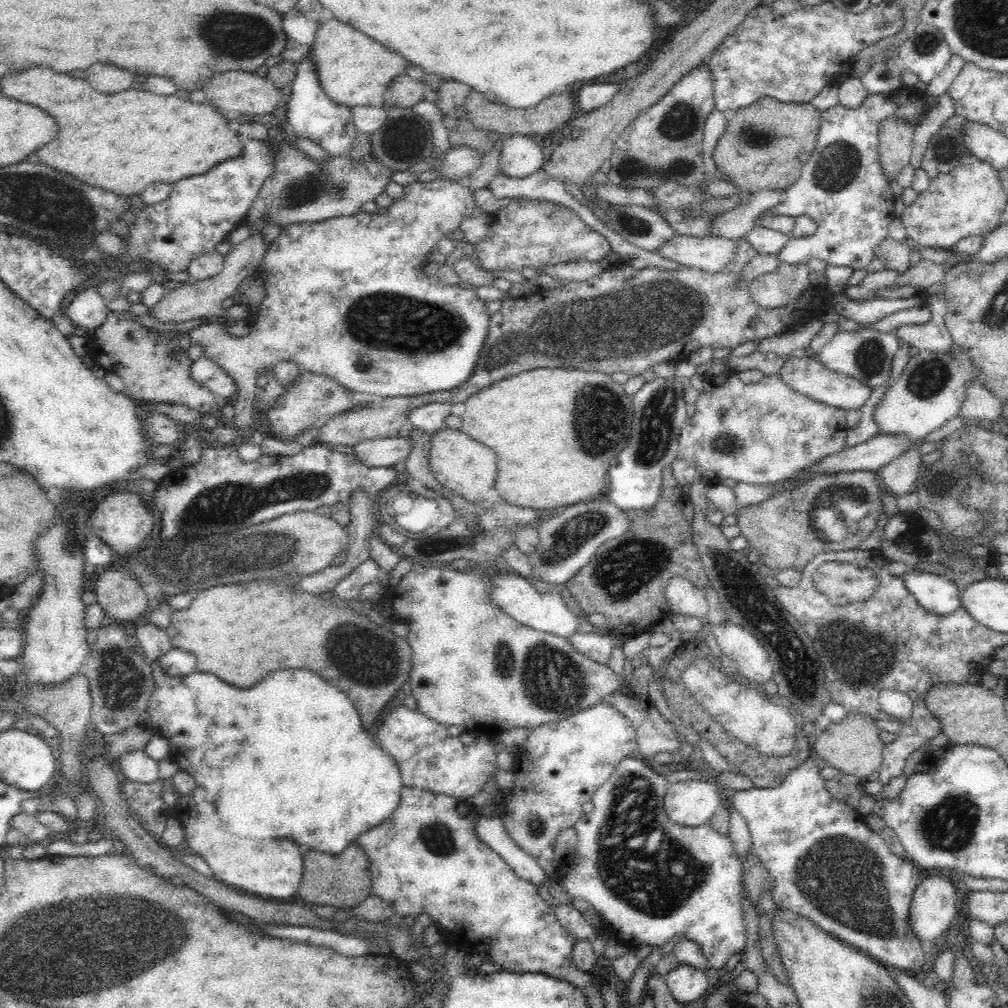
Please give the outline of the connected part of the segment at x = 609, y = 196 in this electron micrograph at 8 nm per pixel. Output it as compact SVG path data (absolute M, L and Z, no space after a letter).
M609 181L606 185L598 185L596 194L598 200L606 201L611 206L634 206L635 208L642 206L652 209L654 213L658 213L663 218L663 214L659 210L660 205L656 203L656 197L642 188L622 188Z

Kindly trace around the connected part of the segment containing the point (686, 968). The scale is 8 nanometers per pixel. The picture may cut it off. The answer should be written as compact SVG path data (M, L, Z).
M678 964L664 976L664 979L672 996L680 1004L698 1000L710 988L706 970L688 964Z

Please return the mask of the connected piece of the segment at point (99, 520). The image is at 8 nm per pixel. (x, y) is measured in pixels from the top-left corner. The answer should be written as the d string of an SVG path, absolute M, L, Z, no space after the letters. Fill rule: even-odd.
M114 492L106 496L102 502L98 502L96 510L92 512L90 520L94 526L95 537L100 538L112 549L114 557L126 556L138 550L138 546L149 540L154 522L152 521L151 505L148 499L128 492Z

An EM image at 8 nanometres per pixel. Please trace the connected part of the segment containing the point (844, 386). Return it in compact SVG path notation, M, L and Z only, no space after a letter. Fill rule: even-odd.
M808 355L807 358L792 358L784 361L784 366L782 366L779 373L781 374L781 379L800 395L808 396L811 400L816 400L833 408L840 408L846 412L855 409L861 410L862 406L872 396L872 387L854 377L848 377L822 367L822 363L814 355Z

